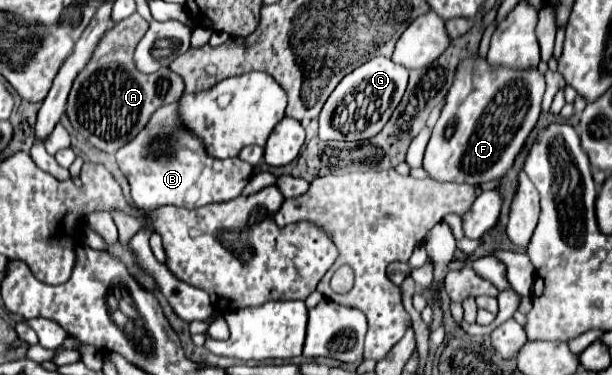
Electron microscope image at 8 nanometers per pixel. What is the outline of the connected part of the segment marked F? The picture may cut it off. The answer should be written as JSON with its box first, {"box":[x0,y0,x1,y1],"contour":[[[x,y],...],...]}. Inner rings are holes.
{"box":[423,56,545,186],"contour":[[[477,56],[463,60],[427,144],[423,170],[437,182],[473,186],[505,174],[539,120],[543,92],[545,78],[537,70],[513,72],[507,68],[489,68]]]}

